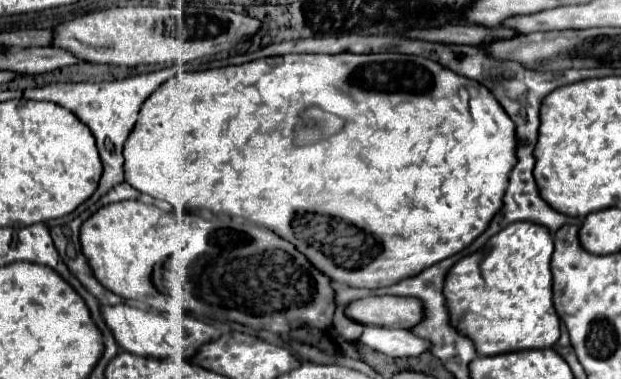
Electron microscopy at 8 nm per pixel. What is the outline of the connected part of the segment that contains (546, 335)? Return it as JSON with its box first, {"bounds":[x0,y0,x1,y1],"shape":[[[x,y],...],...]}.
{"bounds":[443,221,559,355],"shape":[[[517,221],[497,235],[493,235],[481,251],[473,251],[461,257],[447,273],[443,295],[449,309],[451,325],[475,345],[477,355],[501,355],[521,349],[545,349],[553,347],[559,339],[559,317],[553,307],[553,277],[549,269],[553,253],[553,237],[545,227],[527,221]]]}

